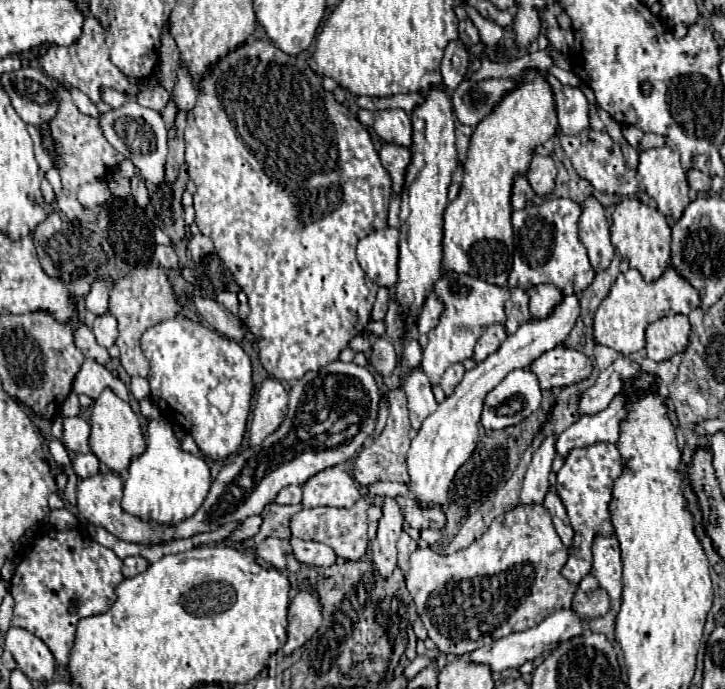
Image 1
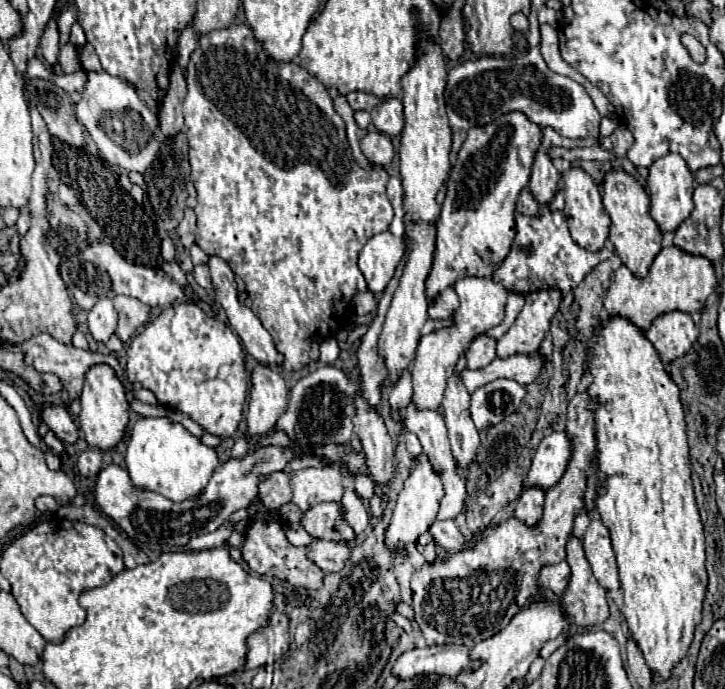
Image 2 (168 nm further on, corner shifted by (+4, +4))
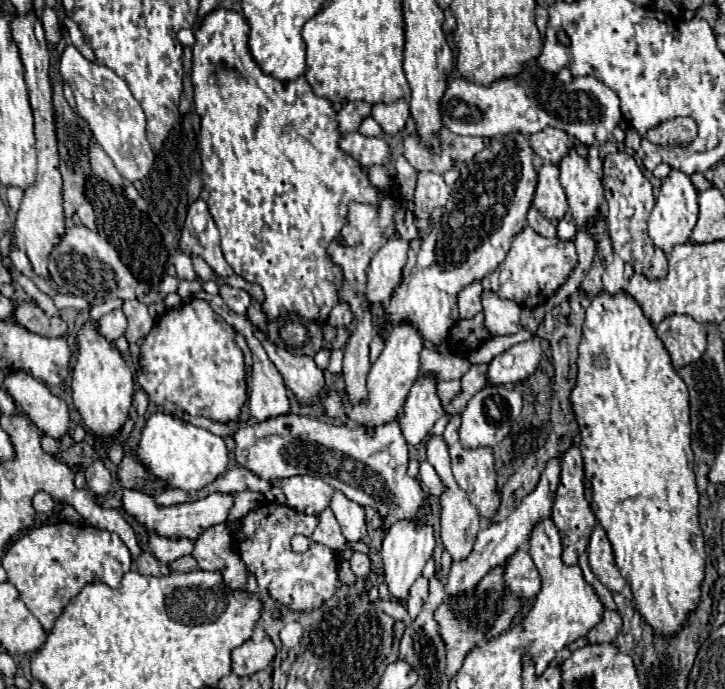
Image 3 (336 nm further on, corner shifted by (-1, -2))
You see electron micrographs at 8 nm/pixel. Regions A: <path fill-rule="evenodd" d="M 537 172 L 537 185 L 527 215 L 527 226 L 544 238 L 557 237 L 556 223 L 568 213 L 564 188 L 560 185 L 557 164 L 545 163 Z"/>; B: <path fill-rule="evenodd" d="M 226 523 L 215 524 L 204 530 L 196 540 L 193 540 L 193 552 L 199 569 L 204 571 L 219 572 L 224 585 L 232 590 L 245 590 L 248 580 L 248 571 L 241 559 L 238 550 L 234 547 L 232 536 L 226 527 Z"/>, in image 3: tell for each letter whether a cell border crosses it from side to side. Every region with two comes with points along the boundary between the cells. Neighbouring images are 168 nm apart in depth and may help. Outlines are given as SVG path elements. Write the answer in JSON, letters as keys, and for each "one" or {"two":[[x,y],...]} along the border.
{"A":{"two":[[530,207],[537,209],[555,224]]},"B":"one"}

